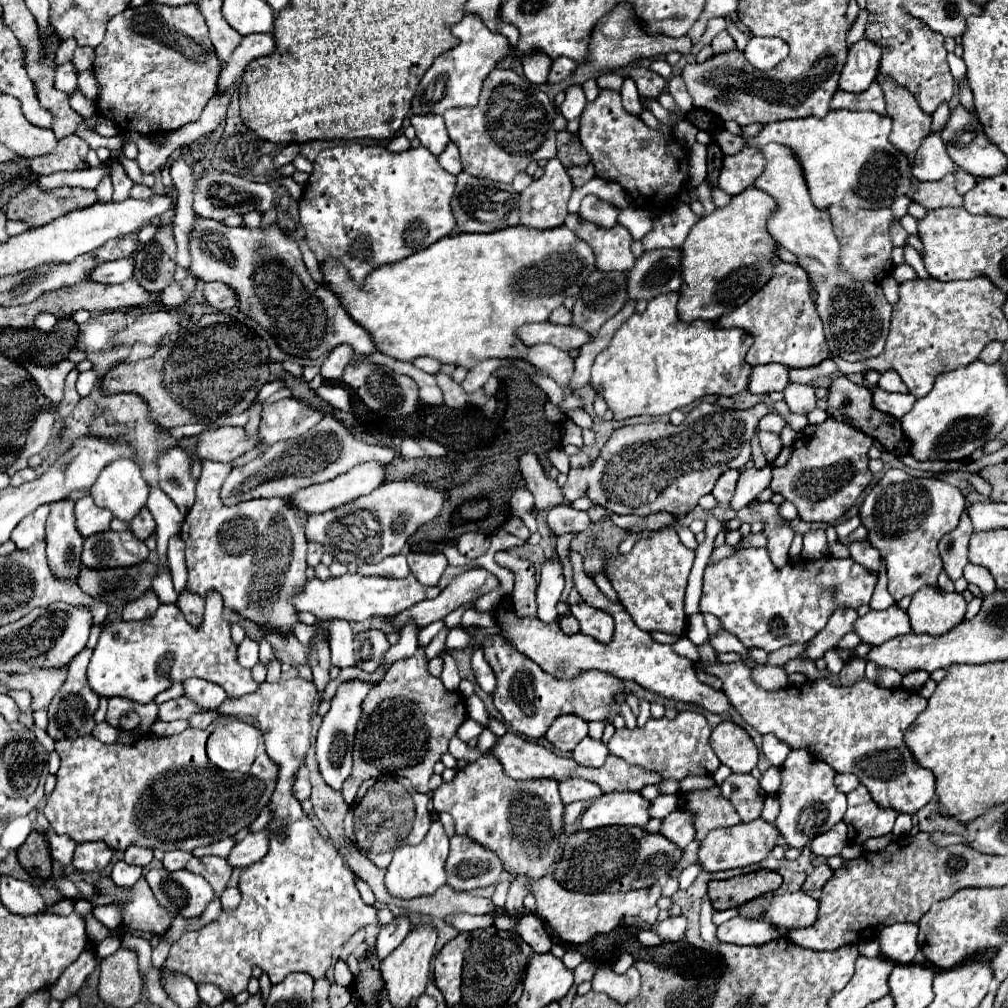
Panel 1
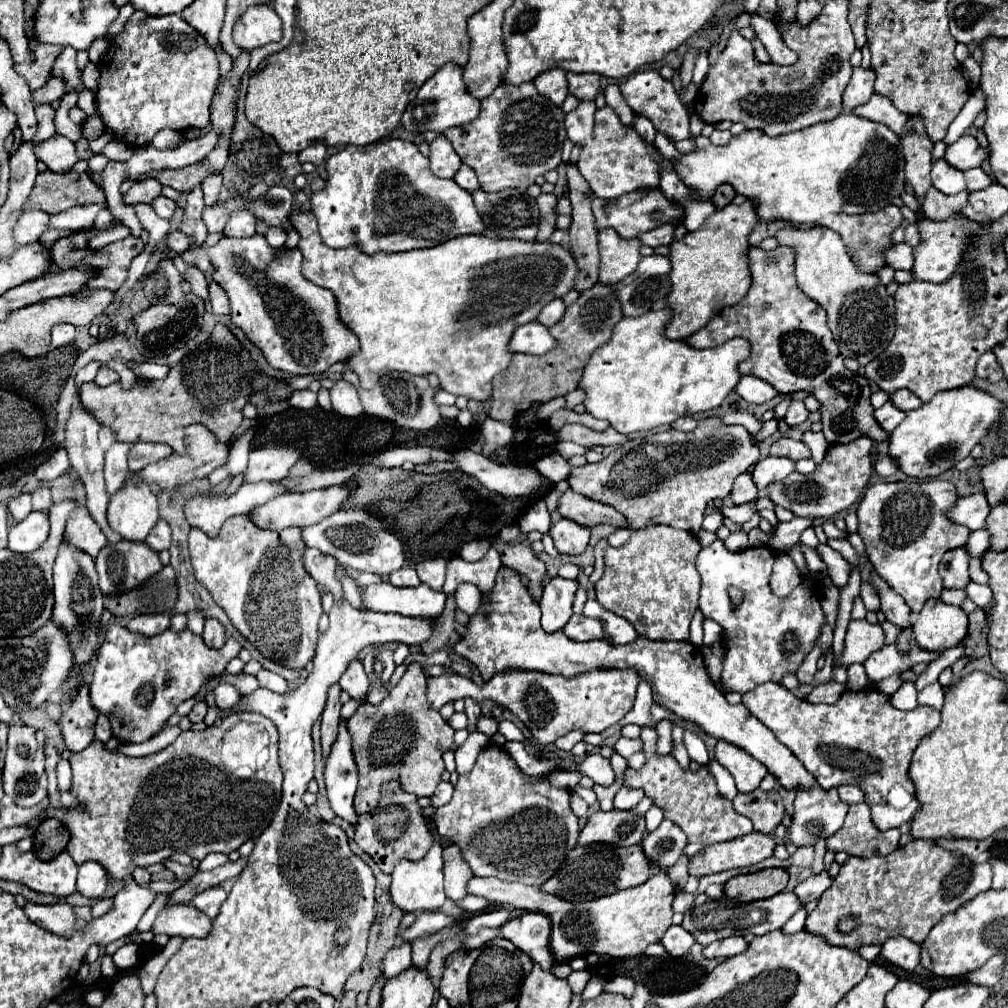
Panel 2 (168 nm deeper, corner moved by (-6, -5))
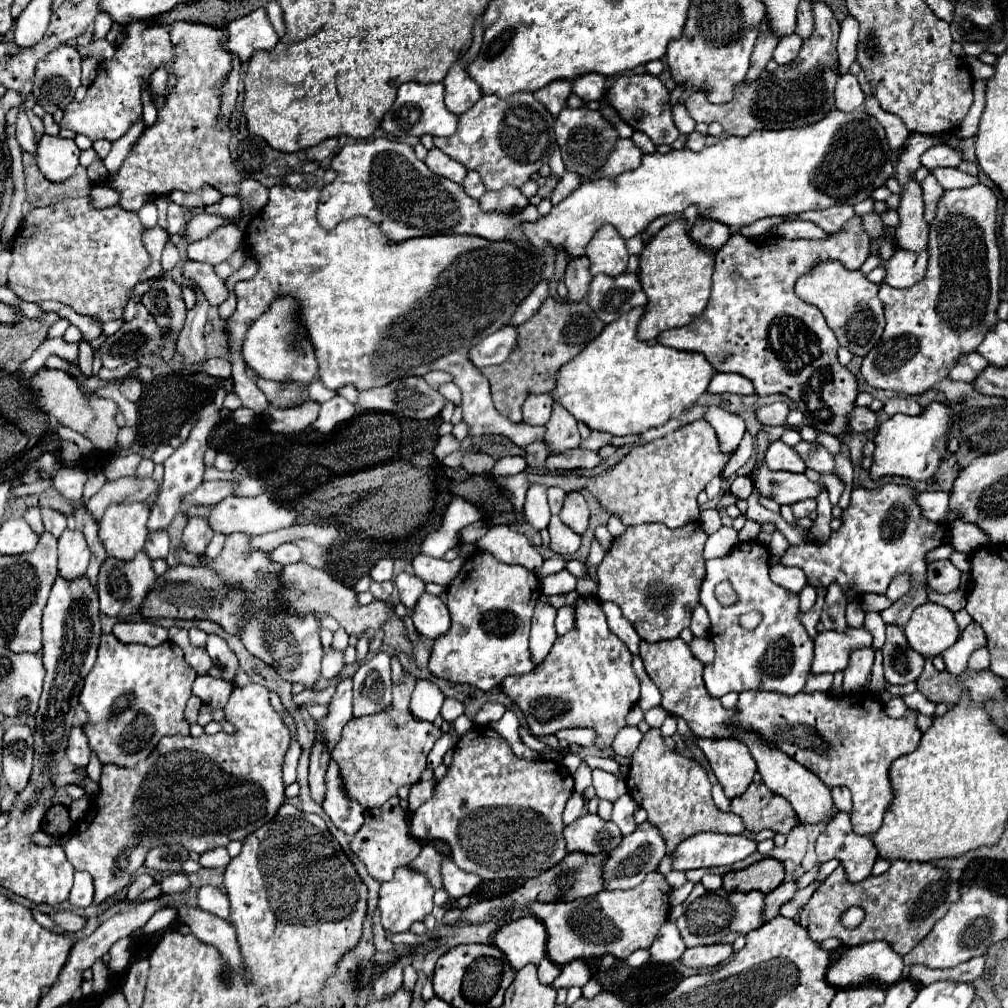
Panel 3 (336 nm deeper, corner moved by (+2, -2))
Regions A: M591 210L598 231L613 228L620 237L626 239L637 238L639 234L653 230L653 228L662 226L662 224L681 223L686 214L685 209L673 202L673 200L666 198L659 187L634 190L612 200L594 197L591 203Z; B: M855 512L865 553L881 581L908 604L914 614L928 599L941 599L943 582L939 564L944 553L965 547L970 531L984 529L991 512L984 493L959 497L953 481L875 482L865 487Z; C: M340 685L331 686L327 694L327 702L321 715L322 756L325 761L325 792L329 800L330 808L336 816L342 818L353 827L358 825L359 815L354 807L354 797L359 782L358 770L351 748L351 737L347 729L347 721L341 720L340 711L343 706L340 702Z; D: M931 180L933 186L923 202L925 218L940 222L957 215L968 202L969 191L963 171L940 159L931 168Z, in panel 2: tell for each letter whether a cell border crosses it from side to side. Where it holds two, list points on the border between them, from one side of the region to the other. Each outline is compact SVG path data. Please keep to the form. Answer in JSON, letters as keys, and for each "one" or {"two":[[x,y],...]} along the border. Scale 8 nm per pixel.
{"A":"one","B":{"two":[[959,497],[945,512],[945,515],[953,522],[963,524],[971,530]]},"C":{"two":[[341,720],[336,739],[331,745],[330,752],[325,761]]},"D":{"two":[[933,186],[946,194],[955,194],[962,190],[966,191]]}}

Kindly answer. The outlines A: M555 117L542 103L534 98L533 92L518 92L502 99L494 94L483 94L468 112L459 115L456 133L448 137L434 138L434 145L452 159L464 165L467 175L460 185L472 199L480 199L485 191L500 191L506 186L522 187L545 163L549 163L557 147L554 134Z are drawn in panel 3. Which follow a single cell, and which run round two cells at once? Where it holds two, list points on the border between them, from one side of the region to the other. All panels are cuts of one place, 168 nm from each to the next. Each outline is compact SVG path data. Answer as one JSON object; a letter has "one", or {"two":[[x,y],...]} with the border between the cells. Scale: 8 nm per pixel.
{"A":{"two":[[467,172],[470,170],[477,172],[483,186],[487,190]]}}

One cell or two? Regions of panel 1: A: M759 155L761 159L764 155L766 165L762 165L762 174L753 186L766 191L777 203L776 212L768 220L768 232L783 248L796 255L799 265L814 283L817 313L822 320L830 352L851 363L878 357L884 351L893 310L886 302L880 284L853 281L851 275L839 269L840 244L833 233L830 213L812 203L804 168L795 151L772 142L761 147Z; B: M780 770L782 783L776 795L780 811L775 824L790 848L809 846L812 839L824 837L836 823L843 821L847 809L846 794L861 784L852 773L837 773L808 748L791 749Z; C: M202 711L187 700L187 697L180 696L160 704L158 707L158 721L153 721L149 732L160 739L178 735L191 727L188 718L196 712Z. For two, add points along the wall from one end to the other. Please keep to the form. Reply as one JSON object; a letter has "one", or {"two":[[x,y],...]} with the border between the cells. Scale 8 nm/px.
{"A":"one","B":{"two":[[837,773],[834,776],[834,784],[845,794]]},"C":{"two":[[158,720],[171,721],[178,718],[185,718],[187,720]]}}

